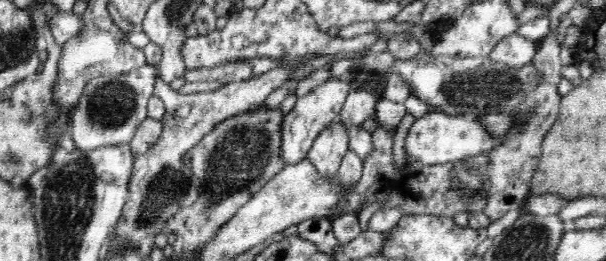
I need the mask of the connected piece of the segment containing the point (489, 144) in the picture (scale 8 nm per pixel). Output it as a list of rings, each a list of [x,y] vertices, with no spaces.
[[[430,109],[422,117],[416,118],[409,134],[405,138],[405,159],[407,164],[413,162],[421,166],[436,166],[446,163],[458,163],[477,154],[491,154],[491,149],[501,142],[493,138],[479,120],[467,120],[463,115],[447,115],[437,109]]]

